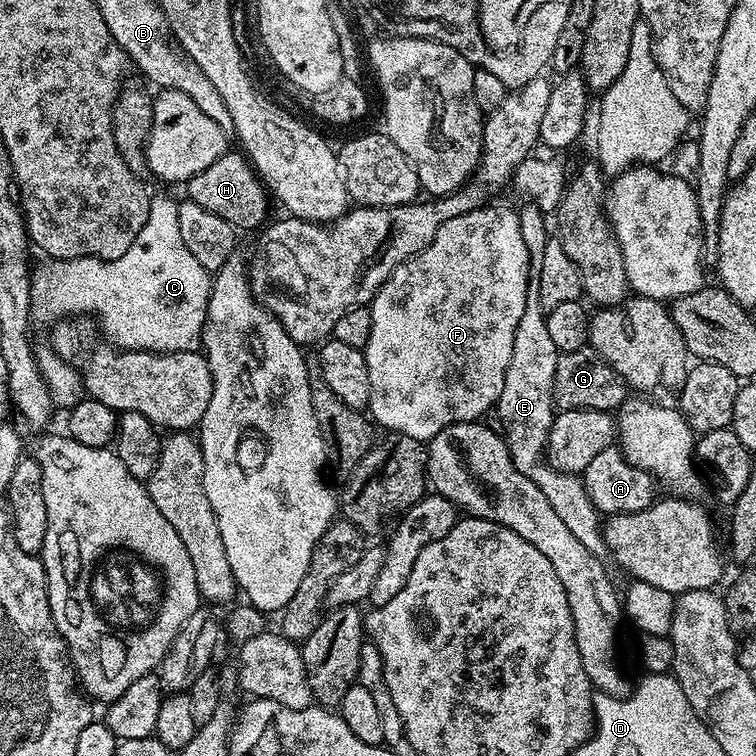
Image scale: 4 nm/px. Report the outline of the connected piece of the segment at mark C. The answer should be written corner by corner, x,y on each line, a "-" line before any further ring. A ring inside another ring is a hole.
153,195
150,199
150,214
146,218
146,226
142,226
142,230
138,230
138,238
134,238
134,242
130,246
130,250
126,250
126,254
122,254
118,258
114,258
113,260
99,260
96,256
83,256
82,258
70,258
69,260
54,260
49,259
47,262
48,264
44,264
41,266
40,269
35,269
34,272
34,279
31,281
32,285
32,299
38,305
38,312
40,310
41,314
44,316
56,316
54,318
76,318
79,317
81,314
88,314
84,312
93,312
94,315
100,319
100,328
99,331
103,333
105,332
107,343
115,346
117,349
120,350
127,350
129,352
195,352
197,349
201,347
202,344
202,337
204,334
204,319
208,317
208,299
210,298
210,294
212,293
212,276
210,273
205,270
203,266
197,260
194,259
194,254
190,254
190,250
186,250
186,242
182,242
182,233
180,231
180,227
178,226
178,210
180,209
179,203
174,199
171,200
168,196
156,196

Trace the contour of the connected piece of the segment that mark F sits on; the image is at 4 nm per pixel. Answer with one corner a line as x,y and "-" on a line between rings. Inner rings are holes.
485,206
458,214
458,218
450,218
442,222
438,234
434,234
434,242
426,246
417,256
412,256
406,262
402,262
386,278
386,282
376,292
370,305
370,338
363,346
363,354
366,358
366,370
370,374
370,398
367,411
371,419
377,425
380,424
392,434
403,434
423,440
425,442
434,439
442,430
446,430
451,424
470,424
484,418
496,407
496,400
502,394
502,382
506,382
506,366
510,362
510,353
514,350
514,330
518,330
518,318
522,318
522,310
526,310
526,294
528,293
528,271
530,270
530,254
526,250
526,244
522,238
522,227
519,225
517,209
492,208

